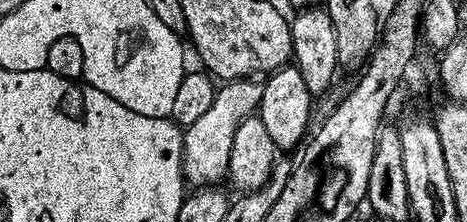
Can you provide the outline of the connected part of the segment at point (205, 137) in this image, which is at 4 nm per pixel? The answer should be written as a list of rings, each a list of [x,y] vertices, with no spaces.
[[[256,77],[226,81],[218,89],[215,100],[211,100],[211,108],[207,108],[206,114],[200,120],[195,120],[195,124],[184,127],[181,173],[184,174],[186,183],[197,188],[212,186],[228,175],[235,128],[239,128],[242,118],[250,117],[260,107],[262,96],[263,85]]]

